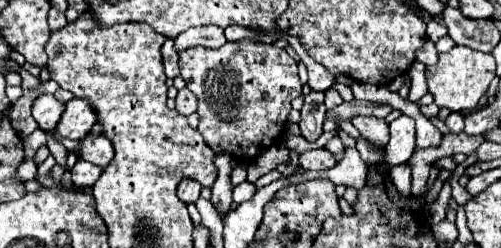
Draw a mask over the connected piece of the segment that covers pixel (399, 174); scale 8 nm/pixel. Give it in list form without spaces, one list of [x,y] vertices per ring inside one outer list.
[[[406,165],[392,167],[390,169],[390,179],[392,179],[392,183],[396,185],[396,189],[398,189],[398,193],[402,197],[412,197],[412,191],[410,191],[410,169]]]

